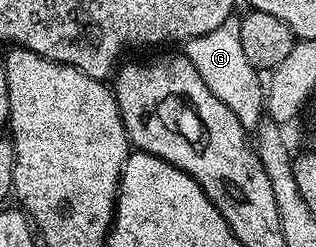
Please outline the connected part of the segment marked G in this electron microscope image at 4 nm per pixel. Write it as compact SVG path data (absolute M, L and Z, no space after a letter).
M231 17L222 26L206 35L196 36L183 44L184 55L194 63L195 70L202 76L210 91L238 116L246 129L257 128L263 116L264 89L260 81L261 74L243 54L241 25L237 18Z

